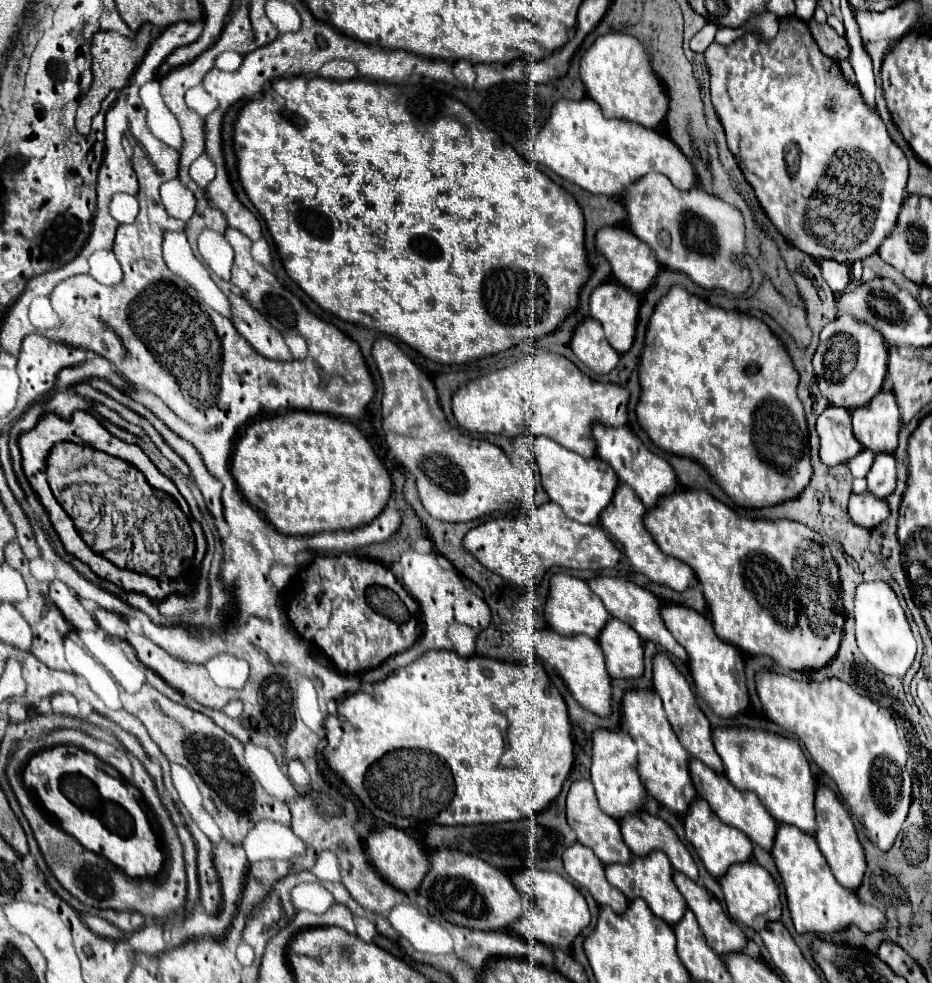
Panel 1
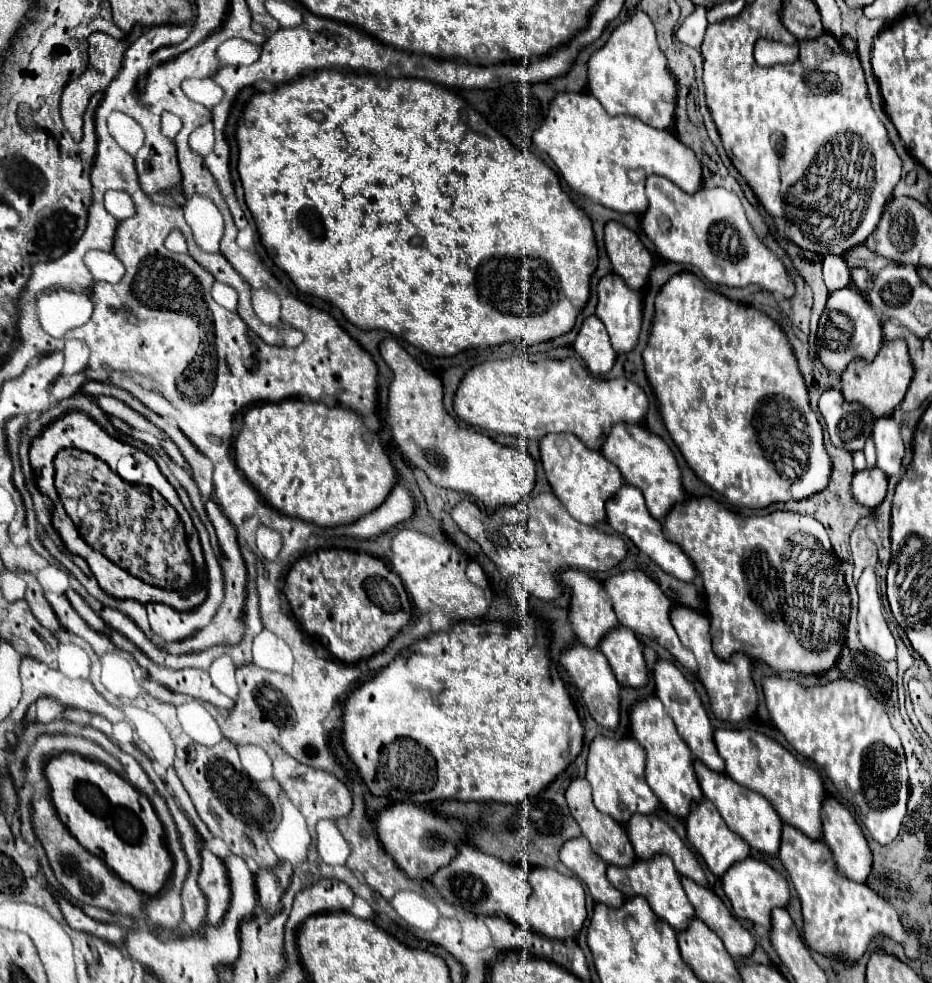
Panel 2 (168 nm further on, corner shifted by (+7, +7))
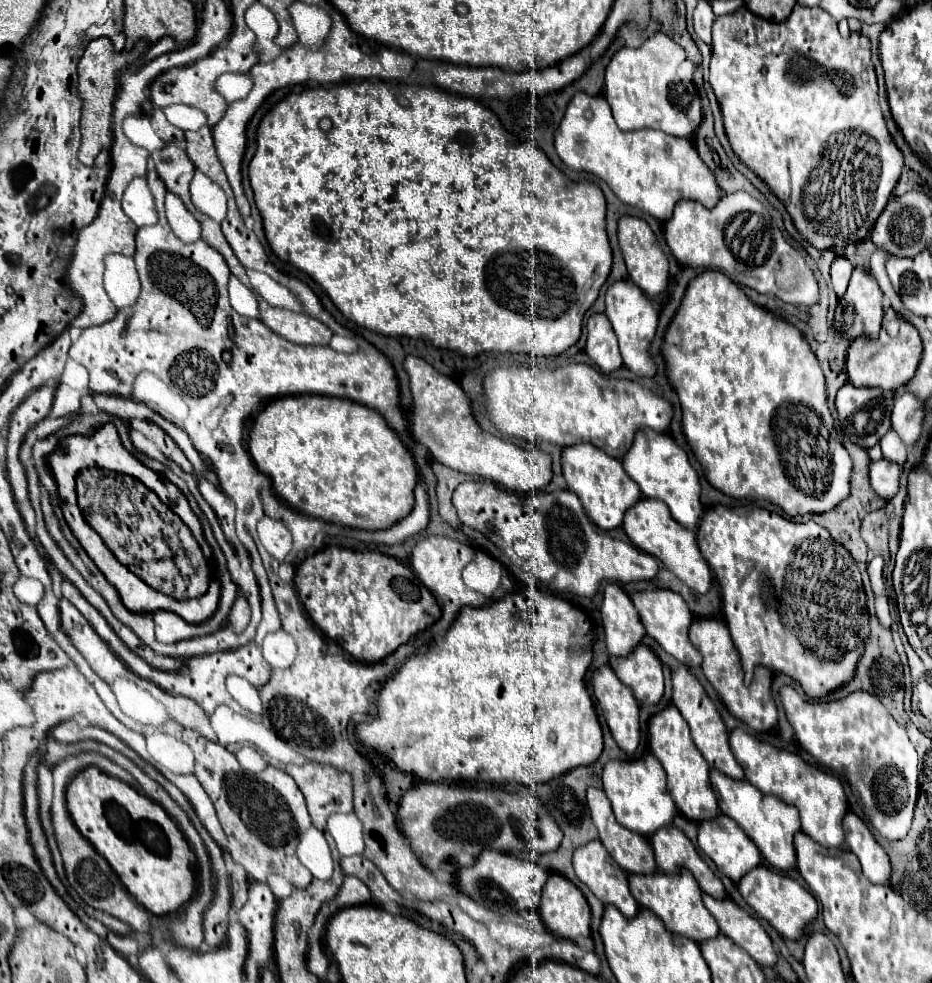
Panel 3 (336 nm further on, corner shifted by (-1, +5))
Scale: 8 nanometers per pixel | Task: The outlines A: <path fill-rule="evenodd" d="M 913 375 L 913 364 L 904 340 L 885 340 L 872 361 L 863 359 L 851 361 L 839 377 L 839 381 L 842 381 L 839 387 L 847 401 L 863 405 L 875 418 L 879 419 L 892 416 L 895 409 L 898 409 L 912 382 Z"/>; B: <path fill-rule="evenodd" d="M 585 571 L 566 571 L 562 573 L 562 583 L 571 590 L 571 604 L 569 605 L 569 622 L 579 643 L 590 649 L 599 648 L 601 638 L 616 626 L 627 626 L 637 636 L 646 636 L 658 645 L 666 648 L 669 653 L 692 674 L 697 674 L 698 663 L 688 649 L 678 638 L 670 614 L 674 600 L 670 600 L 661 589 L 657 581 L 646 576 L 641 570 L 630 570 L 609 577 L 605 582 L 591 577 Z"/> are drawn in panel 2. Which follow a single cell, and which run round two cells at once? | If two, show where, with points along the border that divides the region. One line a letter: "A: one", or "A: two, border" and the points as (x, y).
A: one
B: two, border (603, 582), (604, 592), (620, 625)

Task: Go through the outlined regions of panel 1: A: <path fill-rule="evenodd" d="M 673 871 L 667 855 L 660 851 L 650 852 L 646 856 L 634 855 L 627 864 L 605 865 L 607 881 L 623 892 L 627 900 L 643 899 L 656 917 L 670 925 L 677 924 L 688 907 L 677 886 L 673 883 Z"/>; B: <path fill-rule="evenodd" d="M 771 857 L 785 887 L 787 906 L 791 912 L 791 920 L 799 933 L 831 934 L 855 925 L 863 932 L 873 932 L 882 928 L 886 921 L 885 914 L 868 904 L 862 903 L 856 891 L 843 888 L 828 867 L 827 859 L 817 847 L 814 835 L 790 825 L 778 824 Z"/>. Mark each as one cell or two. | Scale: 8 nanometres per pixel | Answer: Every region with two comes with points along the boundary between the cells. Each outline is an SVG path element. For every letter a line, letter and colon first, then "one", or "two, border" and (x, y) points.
A: one
B: one

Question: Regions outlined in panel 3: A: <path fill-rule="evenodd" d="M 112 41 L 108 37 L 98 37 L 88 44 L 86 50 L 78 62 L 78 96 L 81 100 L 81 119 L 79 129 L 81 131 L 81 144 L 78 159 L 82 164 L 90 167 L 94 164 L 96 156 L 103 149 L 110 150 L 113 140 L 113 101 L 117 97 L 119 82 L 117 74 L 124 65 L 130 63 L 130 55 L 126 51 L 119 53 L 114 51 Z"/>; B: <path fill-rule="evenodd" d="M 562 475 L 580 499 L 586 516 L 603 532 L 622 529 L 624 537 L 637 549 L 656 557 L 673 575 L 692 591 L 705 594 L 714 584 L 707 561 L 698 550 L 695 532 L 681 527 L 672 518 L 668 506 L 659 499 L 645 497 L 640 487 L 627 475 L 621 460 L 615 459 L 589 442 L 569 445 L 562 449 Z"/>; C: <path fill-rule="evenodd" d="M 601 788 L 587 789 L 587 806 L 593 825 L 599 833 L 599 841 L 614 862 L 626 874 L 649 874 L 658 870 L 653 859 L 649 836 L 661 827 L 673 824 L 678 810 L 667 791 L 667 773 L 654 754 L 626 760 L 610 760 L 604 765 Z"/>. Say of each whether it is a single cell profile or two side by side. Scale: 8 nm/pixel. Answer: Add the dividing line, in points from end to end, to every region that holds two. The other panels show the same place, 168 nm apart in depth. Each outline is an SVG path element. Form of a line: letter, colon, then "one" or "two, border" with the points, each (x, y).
A: one
B: two, border (643, 496), (623, 515), (621, 528)
C: two, border (602, 787), (616, 821), (648, 838)

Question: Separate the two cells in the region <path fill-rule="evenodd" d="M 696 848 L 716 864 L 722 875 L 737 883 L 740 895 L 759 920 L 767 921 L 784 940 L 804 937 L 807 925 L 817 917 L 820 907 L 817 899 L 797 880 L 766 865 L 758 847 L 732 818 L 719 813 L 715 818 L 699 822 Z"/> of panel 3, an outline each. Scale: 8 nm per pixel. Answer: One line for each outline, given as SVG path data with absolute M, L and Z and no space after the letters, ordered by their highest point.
M719 813L715 818L699 822L696 848L716 864L722 875L732 879L734 883L740 882L740 879L752 871L753 867L764 863L763 856L752 839L749 839L732 818L723 813Z
M766 863L753 867L746 873L740 882L737 882L738 891L744 897L748 906L752 907L759 920L767 921L783 939L798 940L804 937L809 922L817 917L819 904L810 890L786 873L779 873Z

